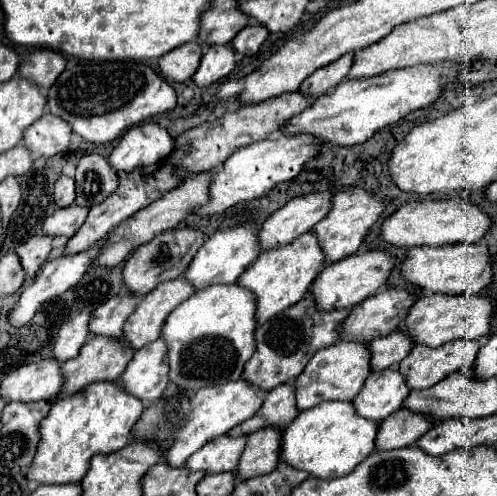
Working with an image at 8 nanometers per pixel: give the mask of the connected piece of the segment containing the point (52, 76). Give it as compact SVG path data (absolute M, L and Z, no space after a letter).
M32 50L22 58L18 74L20 78L34 82L42 92L46 92L64 68L66 60L62 54L56 54L52 50Z

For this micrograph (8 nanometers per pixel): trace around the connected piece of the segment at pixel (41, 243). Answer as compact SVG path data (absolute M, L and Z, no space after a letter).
M44 234L32 236L30 240L26 240L24 244L20 244L16 248L16 254L20 256L22 268L28 278L34 278L38 274L38 270L46 262L50 250L52 250L52 238L44 236Z

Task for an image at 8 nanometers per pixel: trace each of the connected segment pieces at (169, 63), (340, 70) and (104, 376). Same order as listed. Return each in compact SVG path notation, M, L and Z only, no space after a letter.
M188 42L166 52L158 60L158 68L168 82L184 82L196 72L200 58L202 58L202 48L196 42Z
M344 54L342 58L338 58L330 66L322 66L320 70L312 72L302 82L300 92L312 94L312 96L322 96L324 92L334 88L336 84L340 84L348 76L348 70L352 68L352 60L354 60L354 54Z
M92 336L82 348L80 354L72 360L66 360L62 364L62 390L58 394L58 398L64 396L72 396L80 390L84 390L86 386L94 384L94 382L114 382L126 368L126 362L132 360L134 350L122 340L122 338L104 338L104 336Z

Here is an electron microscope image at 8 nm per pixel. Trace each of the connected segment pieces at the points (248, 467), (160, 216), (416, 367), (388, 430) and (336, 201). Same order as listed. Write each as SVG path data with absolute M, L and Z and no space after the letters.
M268 428L248 434L246 448L234 470L238 480L248 480L254 476L268 474L278 466L280 434L282 430L268 430Z
M200 172L200 174L190 174L186 176L176 188L168 190L164 194L164 198L158 198L156 202L152 202L150 206L146 206L144 210L136 212L132 218L124 220L108 238L108 246L104 248L104 254L100 254L100 260L96 260L98 266L116 266L120 264L122 260L126 260L126 256L138 248L140 244L146 244L152 236L160 234L160 232L166 232L166 230L172 230L176 228L178 224L182 224L190 214L194 214L194 210L198 206L204 206L208 204L210 200L210 182L212 182L212 172Z
M454 340L440 348L414 346L410 354L396 366L410 390L428 388L462 366L472 366L480 344L472 340Z
M396 410L388 418L380 422L378 434L376 434L376 450L396 450L414 446L420 434L428 430L432 422L426 418L420 418L420 414L412 414L408 410Z
M346 188L346 190L336 192L332 198L330 212L312 228L312 234L316 236L316 240L322 248L324 262L332 264L332 262L338 262L338 260L354 254L360 248L370 226L382 214L382 210L384 210L384 204L378 198L374 198L370 192L366 192L364 188Z

